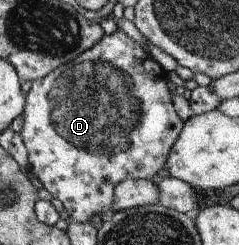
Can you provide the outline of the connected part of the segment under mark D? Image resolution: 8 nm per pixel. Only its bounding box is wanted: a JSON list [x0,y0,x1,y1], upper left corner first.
[19,29,183,224]

